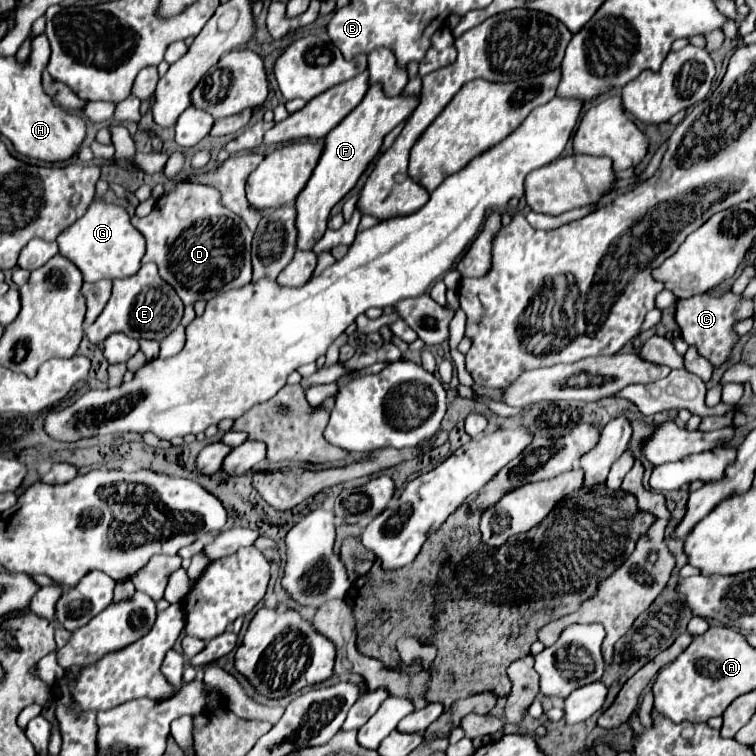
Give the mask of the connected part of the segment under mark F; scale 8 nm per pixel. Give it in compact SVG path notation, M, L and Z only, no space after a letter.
M378 85L370 87L364 95L362 103L324 139L324 151L320 155L320 161L302 189L302 193L296 199L296 229L298 229L298 251L310 251L316 241L324 235L328 229L328 217L332 207L356 185L358 177L364 173L368 163L380 153L380 147L384 143L384 137L402 123L418 105L418 99L414 97L386 97Z

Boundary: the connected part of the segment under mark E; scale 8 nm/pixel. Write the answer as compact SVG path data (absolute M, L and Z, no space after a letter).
M146 263L140 267L140 271L126 279L114 279L112 281L112 295L106 303L100 317L86 329L86 337L92 343L98 343L106 339L110 333L122 331L128 337L134 339L156 339L162 341L182 319L184 305L178 293L158 275L154 263Z

